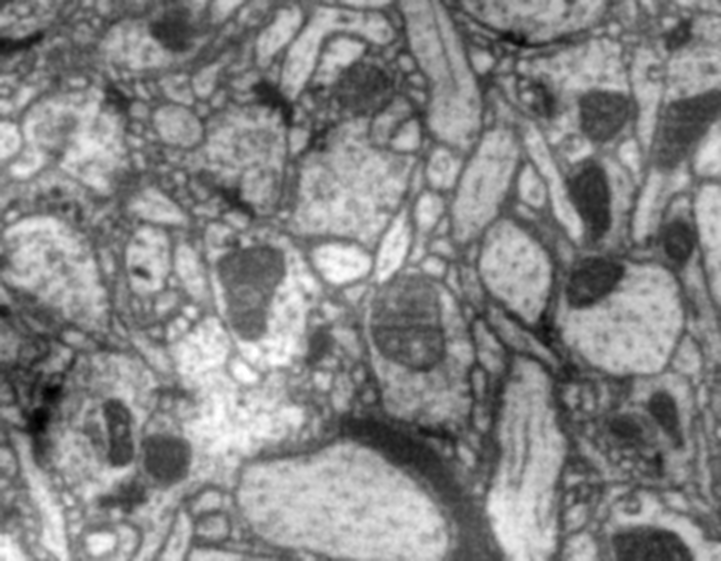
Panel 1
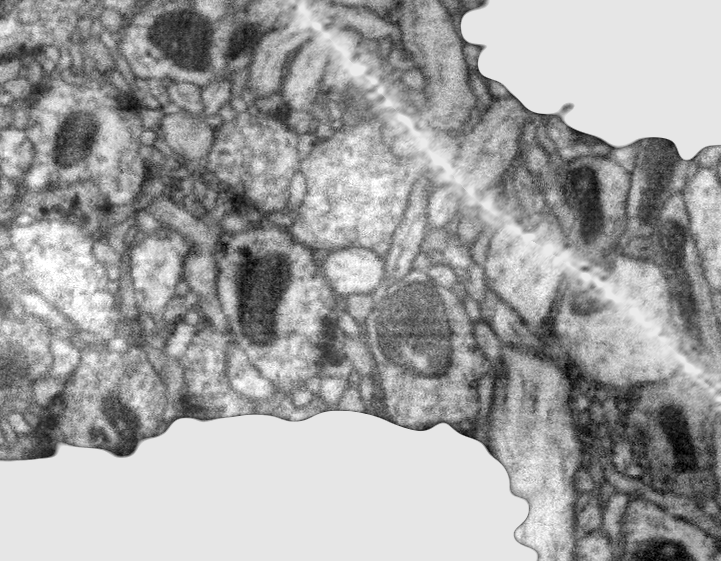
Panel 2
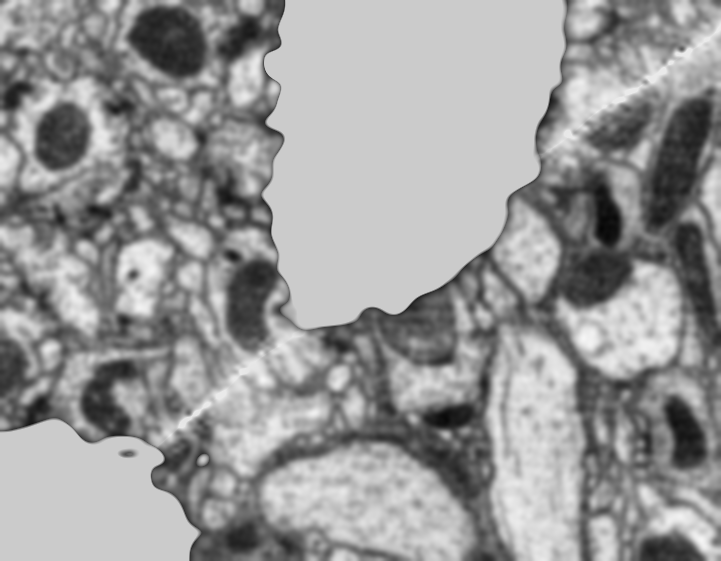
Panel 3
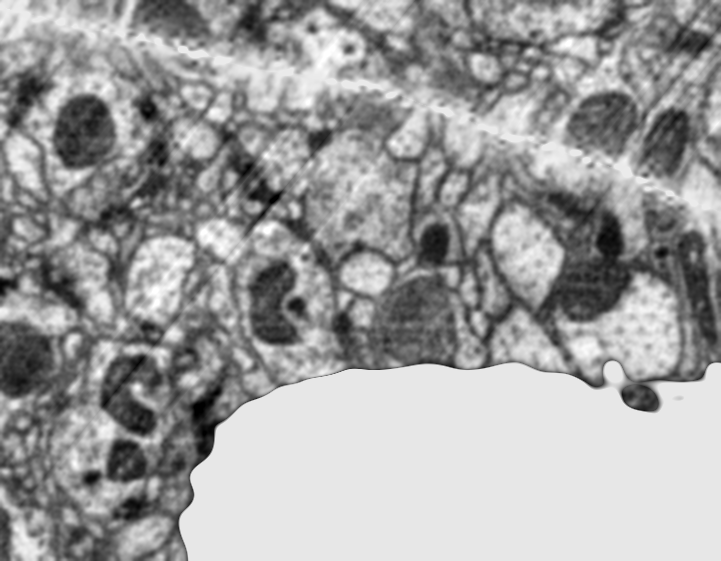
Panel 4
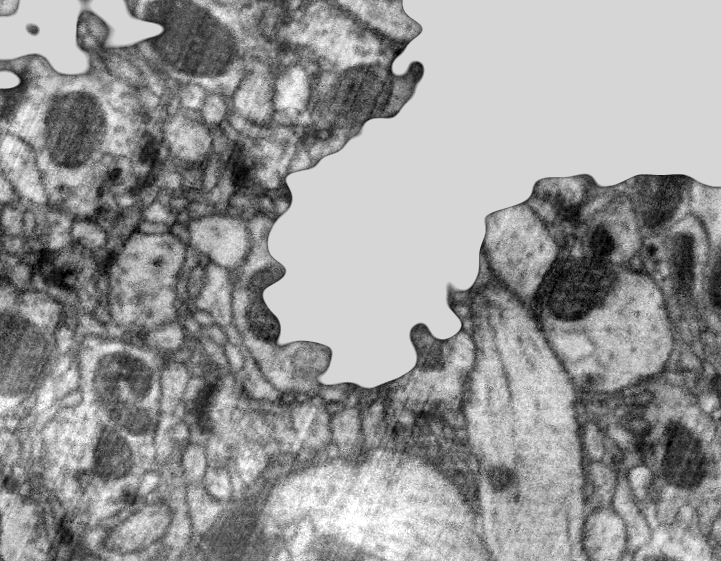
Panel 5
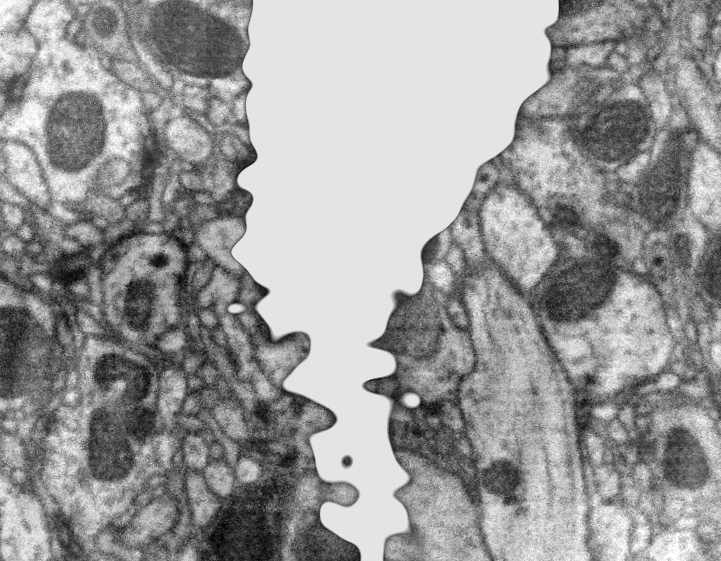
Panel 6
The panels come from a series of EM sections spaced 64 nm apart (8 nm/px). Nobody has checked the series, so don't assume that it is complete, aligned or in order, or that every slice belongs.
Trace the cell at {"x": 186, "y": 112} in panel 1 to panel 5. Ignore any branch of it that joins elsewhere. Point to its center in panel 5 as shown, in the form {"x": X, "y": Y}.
{"x": 191, "y": 140}

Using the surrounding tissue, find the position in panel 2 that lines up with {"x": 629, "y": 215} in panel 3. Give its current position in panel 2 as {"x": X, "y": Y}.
{"x": 613, "y": 215}

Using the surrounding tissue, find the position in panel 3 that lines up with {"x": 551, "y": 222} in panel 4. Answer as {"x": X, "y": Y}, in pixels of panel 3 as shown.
{"x": 550, "y": 212}

